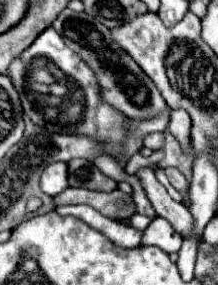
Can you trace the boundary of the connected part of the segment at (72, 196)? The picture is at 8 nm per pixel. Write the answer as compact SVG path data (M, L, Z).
M68 187L64 193L54 197L56 205L68 205L68 203L84 203L100 211L102 215L110 219L124 219L134 215L134 201L130 195L124 195L120 189L114 189L112 193L100 193L100 191L88 191L88 189L74 189Z

